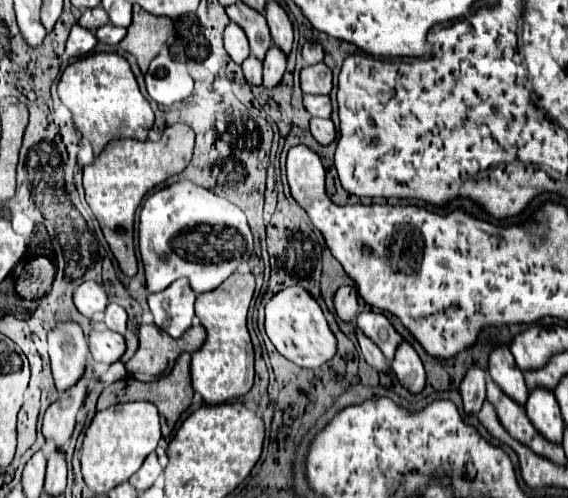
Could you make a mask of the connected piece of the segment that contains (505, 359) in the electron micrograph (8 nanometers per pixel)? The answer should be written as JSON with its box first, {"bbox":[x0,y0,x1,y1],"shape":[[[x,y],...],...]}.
{"bbox":[488,343,528,405],"shape":[[[506,343],[494,347],[490,351],[488,357],[488,373],[492,377],[492,381],[514,401],[518,401],[520,405],[526,403],[528,397],[528,389],[524,383],[524,375],[522,371],[518,371],[518,365],[514,363],[514,357],[508,349]]]}

